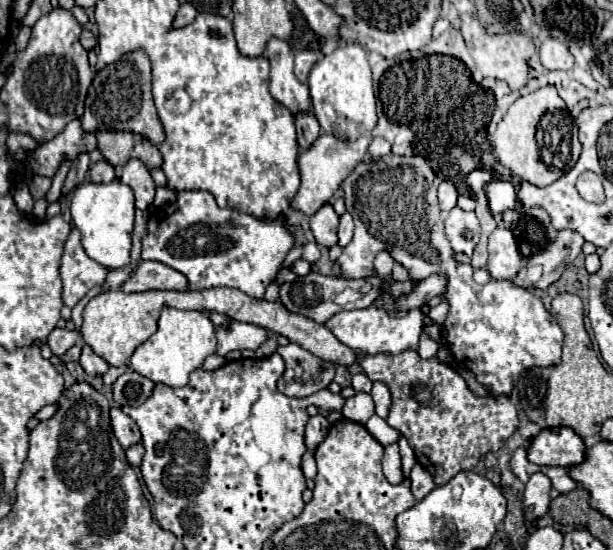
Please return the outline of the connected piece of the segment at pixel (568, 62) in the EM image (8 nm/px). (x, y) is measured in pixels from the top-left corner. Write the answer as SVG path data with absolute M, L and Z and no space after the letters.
M556 38L542 40L540 60L548 70L570 70L574 64L574 56L570 54L570 50Z

